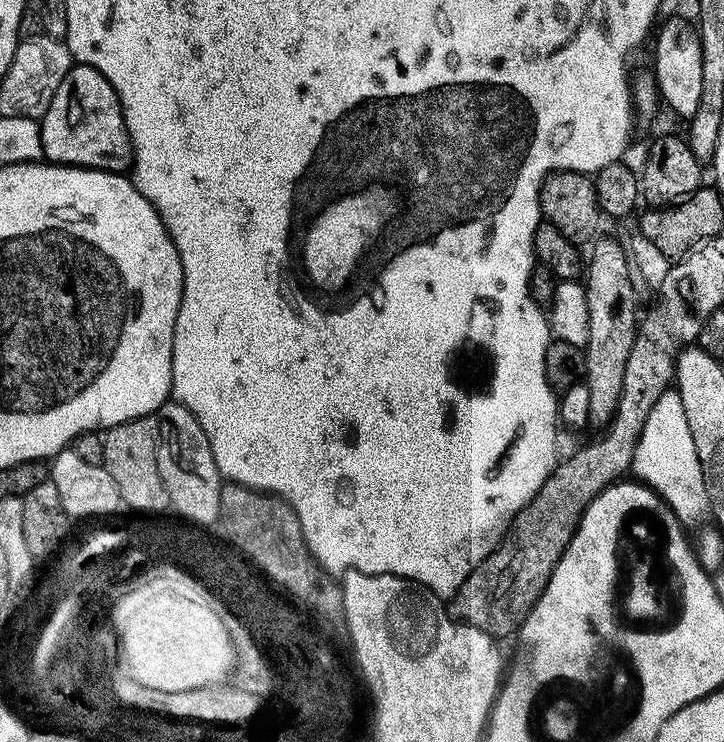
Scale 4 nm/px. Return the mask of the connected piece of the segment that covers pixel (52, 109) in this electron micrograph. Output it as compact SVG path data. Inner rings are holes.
M73 63L39 121L43 155L51 163L123 173L131 167L132 143L122 114L120 95L89 64Z

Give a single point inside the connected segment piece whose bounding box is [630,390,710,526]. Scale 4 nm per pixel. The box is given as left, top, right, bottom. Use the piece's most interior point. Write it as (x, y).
(665, 458)

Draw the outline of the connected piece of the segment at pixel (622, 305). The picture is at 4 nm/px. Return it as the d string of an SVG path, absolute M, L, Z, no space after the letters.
M600 234L591 241L592 257L588 260L588 280L584 297L588 303L588 340L582 346L582 380L588 386L590 410L588 424L606 426L618 406L622 394L622 378L626 362L638 331L638 301L631 289L626 259L615 235Z

